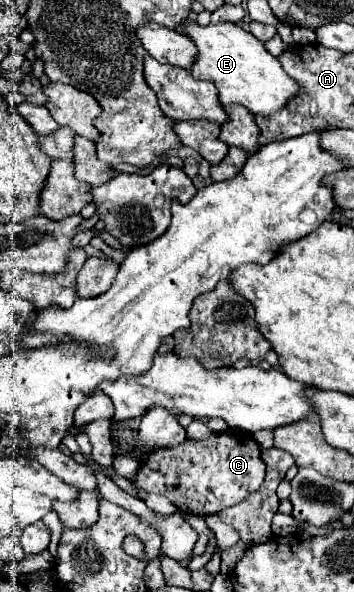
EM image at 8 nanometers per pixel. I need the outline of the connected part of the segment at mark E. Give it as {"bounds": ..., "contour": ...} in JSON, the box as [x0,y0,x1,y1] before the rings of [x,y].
{"bounds":[182,19,298,113],"contour":[[[186,19],[182,23],[184,35],[194,41],[198,49],[196,63],[190,67],[192,77],[212,81],[218,89],[222,105],[244,105],[252,113],[278,113],[286,101],[298,93],[298,85],[288,77],[280,61],[264,49],[264,43],[252,37],[250,31],[236,23],[208,23],[206,27]]]}

